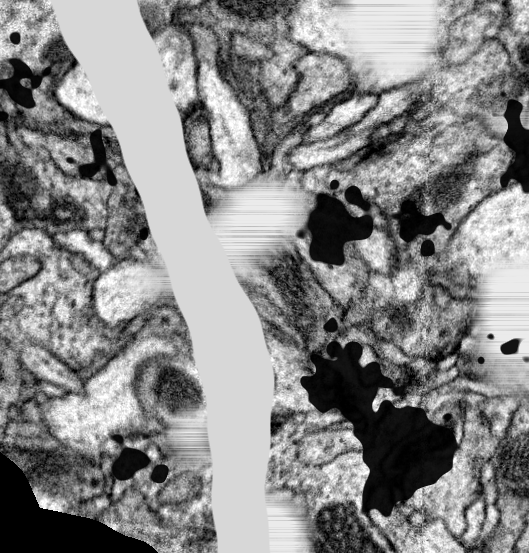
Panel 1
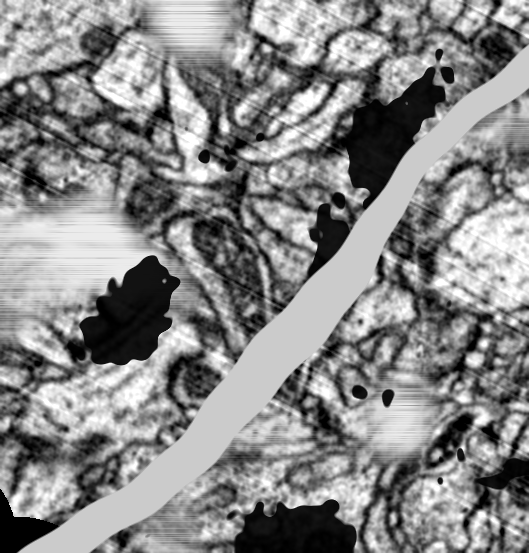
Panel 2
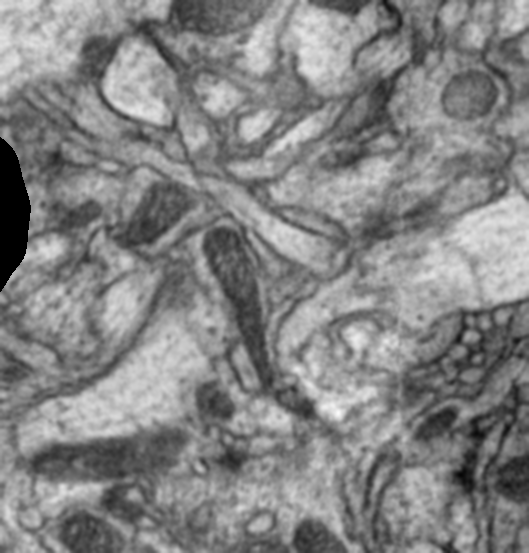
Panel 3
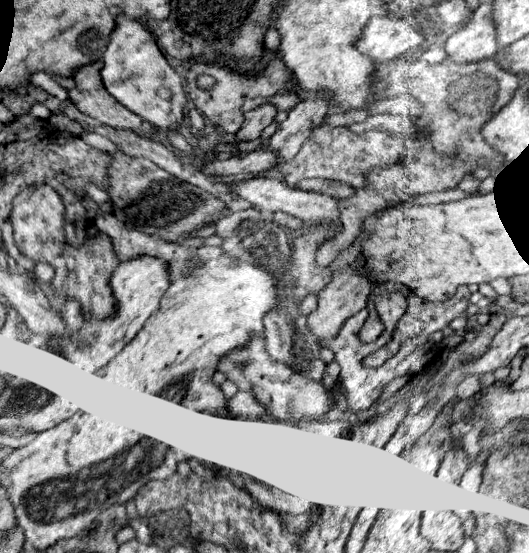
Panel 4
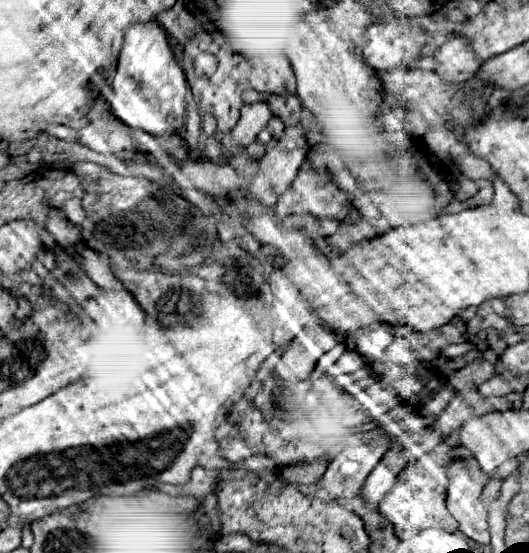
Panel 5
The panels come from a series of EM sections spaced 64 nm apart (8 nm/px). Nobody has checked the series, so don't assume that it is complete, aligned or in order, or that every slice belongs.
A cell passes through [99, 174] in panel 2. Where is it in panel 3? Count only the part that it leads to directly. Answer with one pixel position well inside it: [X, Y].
[85, 201]

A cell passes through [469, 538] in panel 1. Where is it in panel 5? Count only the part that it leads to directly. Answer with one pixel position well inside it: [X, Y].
[466, 481]

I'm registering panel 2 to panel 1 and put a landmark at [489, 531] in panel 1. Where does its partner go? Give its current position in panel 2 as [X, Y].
[492, 545]

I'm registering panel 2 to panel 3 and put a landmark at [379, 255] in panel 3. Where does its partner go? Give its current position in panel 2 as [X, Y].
[404, 261]

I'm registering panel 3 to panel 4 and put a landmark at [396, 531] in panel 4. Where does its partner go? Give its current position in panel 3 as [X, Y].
[417, 504]

